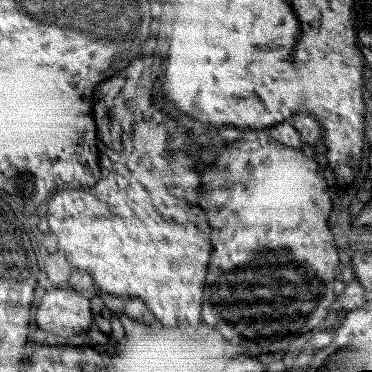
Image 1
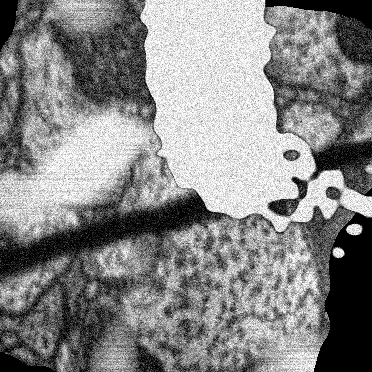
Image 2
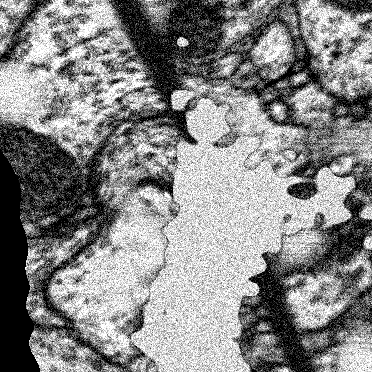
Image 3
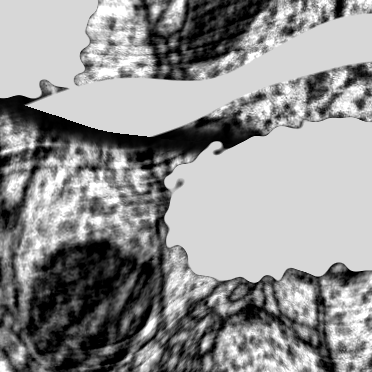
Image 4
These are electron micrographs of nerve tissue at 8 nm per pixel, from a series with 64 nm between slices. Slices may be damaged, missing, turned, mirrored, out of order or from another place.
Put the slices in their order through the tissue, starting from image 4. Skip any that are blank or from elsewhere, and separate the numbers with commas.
4, 1, 2, 3

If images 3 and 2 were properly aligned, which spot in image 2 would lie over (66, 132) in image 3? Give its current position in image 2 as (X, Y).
(161, 336)

